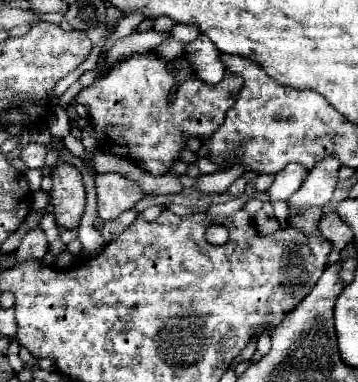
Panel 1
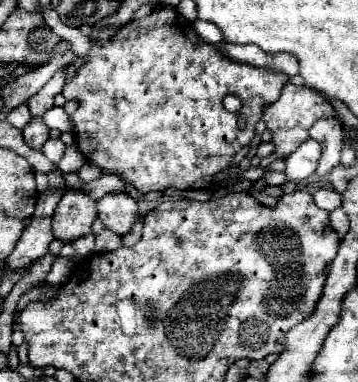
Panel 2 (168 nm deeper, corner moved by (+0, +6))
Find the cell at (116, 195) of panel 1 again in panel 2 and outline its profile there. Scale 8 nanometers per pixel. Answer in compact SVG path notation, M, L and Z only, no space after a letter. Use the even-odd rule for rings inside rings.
M108 194L98 200L98 218L114 234L126 236L132 230L132 224L138 220L138 204L126 194Z

